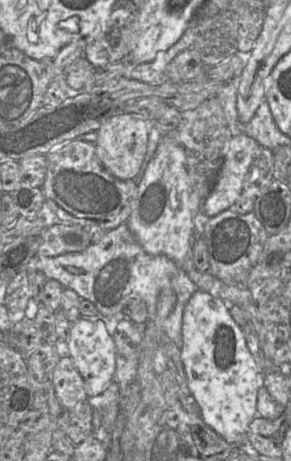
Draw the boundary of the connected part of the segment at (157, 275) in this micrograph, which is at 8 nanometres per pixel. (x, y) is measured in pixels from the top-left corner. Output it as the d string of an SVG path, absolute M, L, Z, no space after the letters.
M127 223L107 231L98 243L91 244L81 253L66 253L56 257L36 254L29 261L26 271L42 272L47 279L56 280L64 288L72 289L82 299L92 302L104 318L120 316L128 299L140 298L147 306L148 319L155 320L160 291L164 287L172 287L176 303L163 323L163 331L179 348L182 346L184 309L198 287L187 273L168 257L146 253Z

